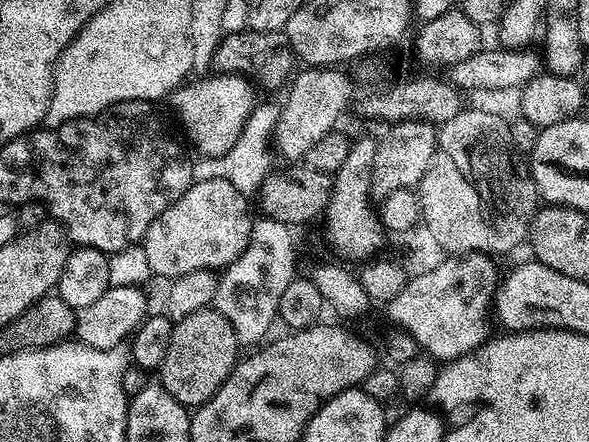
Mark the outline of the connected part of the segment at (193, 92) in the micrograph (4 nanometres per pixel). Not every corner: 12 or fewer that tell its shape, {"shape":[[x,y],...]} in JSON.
{"shape":[[216,73],[181,87],[175,110],[200,155],[242,139],[252,83]]}

